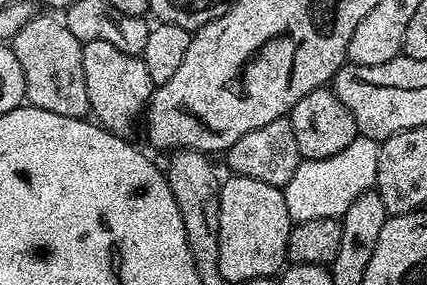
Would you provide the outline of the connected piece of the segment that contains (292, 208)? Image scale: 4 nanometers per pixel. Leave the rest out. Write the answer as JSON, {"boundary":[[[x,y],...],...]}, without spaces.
{"boundary":[[[362,134],[355,137],[341,154],[333,158],[303,160],[293,172],[293,178],[283,190],[285,206],[289,206],[289,218],[293,222],[309,222],[313,218],[342,218],[345,210],[363,192],[374,189],[377,178],[377,158],[380,141],[370,140]]]}

